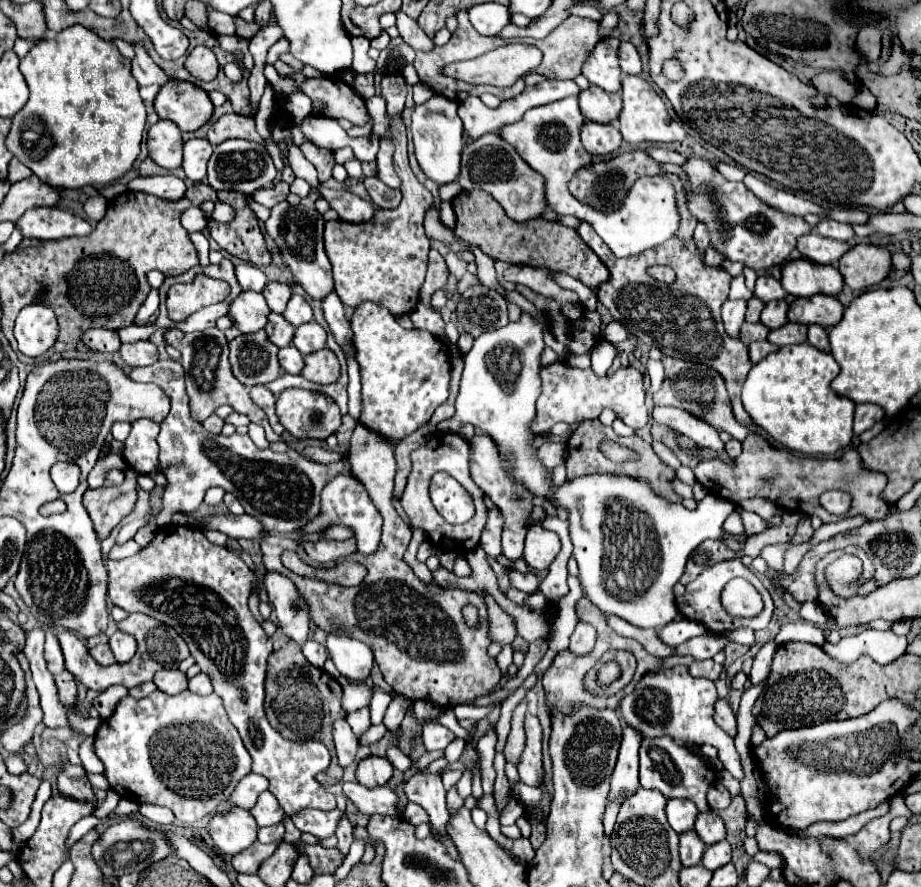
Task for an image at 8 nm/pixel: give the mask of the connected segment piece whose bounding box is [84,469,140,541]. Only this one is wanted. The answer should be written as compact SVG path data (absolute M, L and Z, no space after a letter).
M134 469L126 471L126 481L120 487L98 487L84 493L84 507L94 523L94 531L100 541L104 541L110 531L132 513L138 499L138 479L140 473Z

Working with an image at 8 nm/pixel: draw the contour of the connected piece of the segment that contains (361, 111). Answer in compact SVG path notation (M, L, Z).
M308 79L306 83L300 85L300 89L312 99L312 101L322 101L326 105L324 115L332 117L332 119L348 119L354 125L364 125L366 123L366 107L364 107L364 99L358 97L358 93L338 81L338 79Z

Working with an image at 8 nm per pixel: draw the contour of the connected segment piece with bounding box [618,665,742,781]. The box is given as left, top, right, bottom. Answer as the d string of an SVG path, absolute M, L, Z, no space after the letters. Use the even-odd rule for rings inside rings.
M670 667L660 673L646 673L636 685L634 691L618 703L620 715L624 717L624 723L630 723L630 727L638 727L642 731L642 737L662 737L670 735L678 745L712 745L718 749L718 757L726 771L730 771L738 781L742 779L742 765L740 757L734 749L734 739L726 735L720 727L717 727L712 719L712 705L716 701L718 693L714 687L714 681L692 677L688 667Z

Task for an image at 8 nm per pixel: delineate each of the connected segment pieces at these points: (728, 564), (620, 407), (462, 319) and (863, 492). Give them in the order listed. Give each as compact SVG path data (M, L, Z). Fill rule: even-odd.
M734 559L734 561L722 561L710 569L706 569L702 575L698 575L692 583L686 585L686 593L682 597L676 599L678 603L678 609L680 613L686 617L686 619L694 619L698 623L702 623L710 633L728 633L728 631L734 631L738 627L752 627L752 629L764 629L772 617L772 611L774 611L774 605L772 605L772 597L770 593L766 591L766 587L760 583L760 579L756 579L754 573L750 573L750 569L740 561L740 559ZM734 577L742 577L742 579L748 579L756 589L758 593L762 595L764 599L764 609L760 615L756 615L754 619L738 619L738 617L732 617L730 613L724 611L722 603L720 603L720 593L724 589L724 585L734 579Z
M552 363L542 367L542 395L536 403L538 413L532 423L536 435L548 435L552 425L558 421L580 423L584 419L596 419L602 409L612 409L618 419L622 419L632 429L642 429L648 423L648 409L645 404L646 390L644 375L634 367L620 367L610 375L598 377L592 369L578 369L566 363Z
M482 283L468 287L456 301L456 325L470 333L472 337L478 337L486 331L494 331L498 327L504 327L508 323L508 311L504 297Z
M750 433L744 439L742 455L738 459L734 459L732 465L724 463L722 459L702 461L694 469L694 475L708 491L728 497L734 503L740 503L742 499L762 497L762 499L776 503L780 509L788 509L788 511L798 511L802 503L808 503L810 515L820 517L822 523L834 523L834 521L842 519L842 517L834 517L834 515L826 513L818 503L820 493L824 493L828 489L844 489L852 495L852 509L844 517L864 515L870 521L878 521L888 513L886 503L880 499L880 493L886 487L886 477L864 469L858 459L856 449L846 451L838 459L804 457L804 477L802 477L802 459L800 457L794 457L788 451L780 451L780 449L772 447L772 443L768 439L764 439L762 435Z

